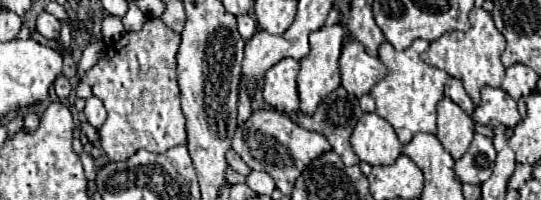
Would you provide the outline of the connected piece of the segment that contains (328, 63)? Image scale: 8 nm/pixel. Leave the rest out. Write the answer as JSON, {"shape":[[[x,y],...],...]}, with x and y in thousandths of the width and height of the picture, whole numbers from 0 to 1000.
{"shape":[[[627,115],[597,125],[590,155],[579,155],[571,175],[575,265],[556,295],[556,355],[549,375],[549,435],[553,435],[553,495],[556,495],[553,555],[579,575],[586,525],[593,515],[593,495],[604,485],[612,455],[619,455],[630,425],[627,275],[630,275],[630,235],[634,235],[634,185],[638,185],[638,145]]]}

